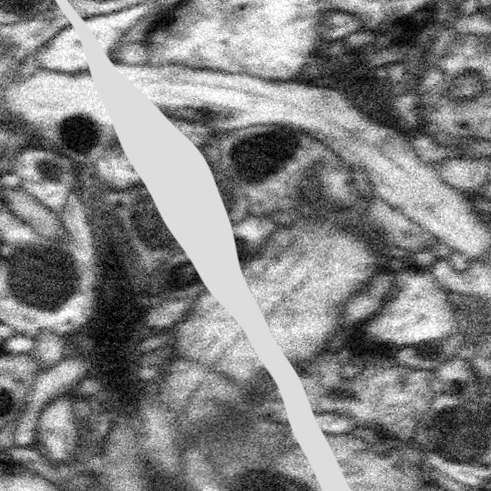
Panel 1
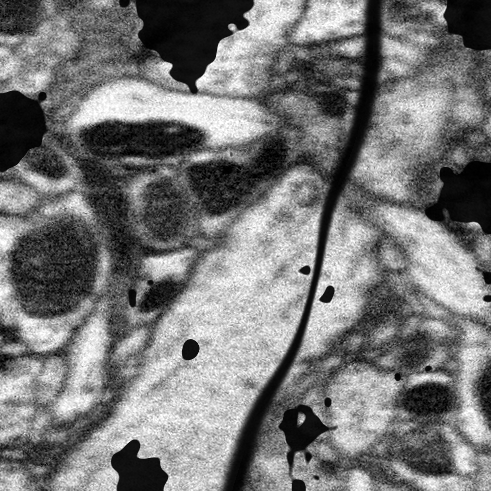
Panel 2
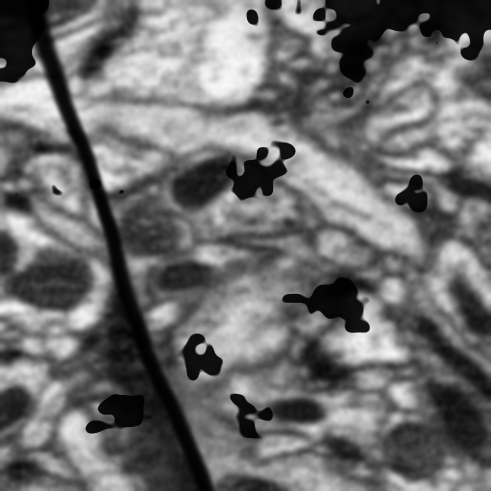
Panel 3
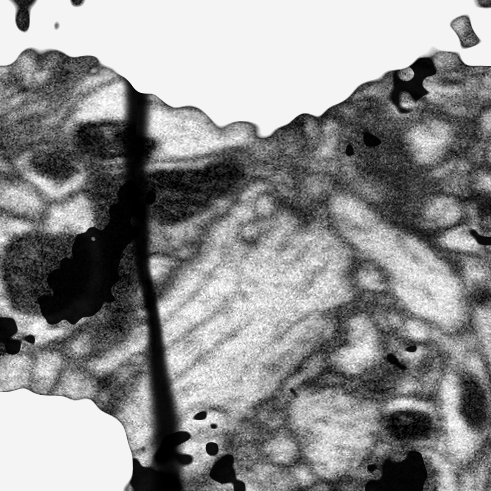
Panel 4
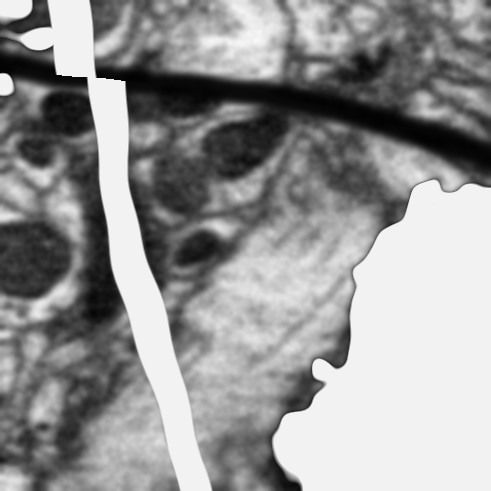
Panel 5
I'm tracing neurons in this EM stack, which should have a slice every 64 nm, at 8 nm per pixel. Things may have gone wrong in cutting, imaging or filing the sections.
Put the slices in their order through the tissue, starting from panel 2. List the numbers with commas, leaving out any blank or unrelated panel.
2, 4, 5, 1, 3

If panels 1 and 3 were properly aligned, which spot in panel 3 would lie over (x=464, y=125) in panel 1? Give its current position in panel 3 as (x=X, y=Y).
(x=416, y=144)

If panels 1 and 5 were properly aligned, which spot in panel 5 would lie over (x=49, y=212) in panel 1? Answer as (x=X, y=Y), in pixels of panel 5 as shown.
(x=41, y=197)

